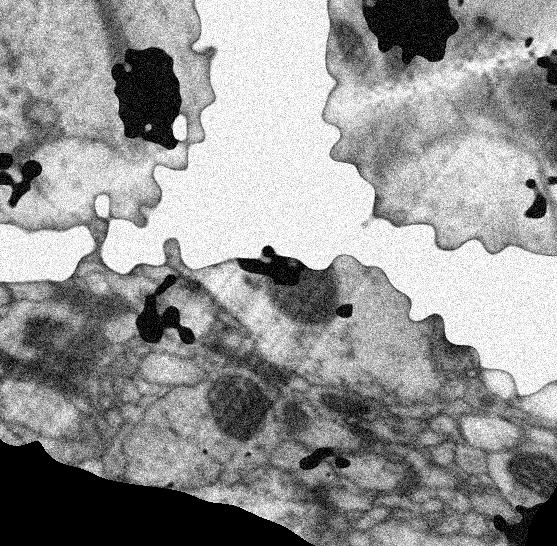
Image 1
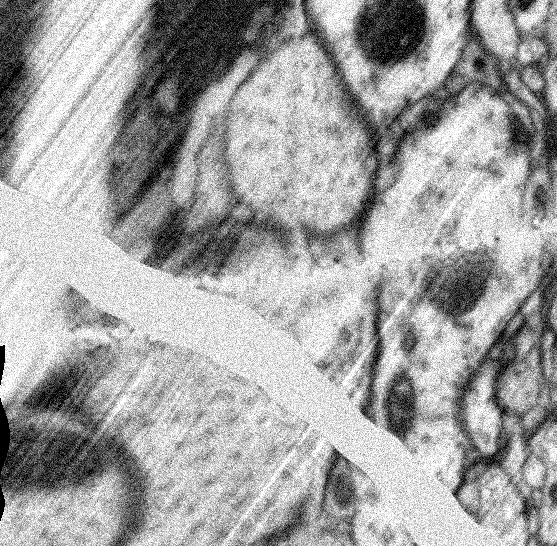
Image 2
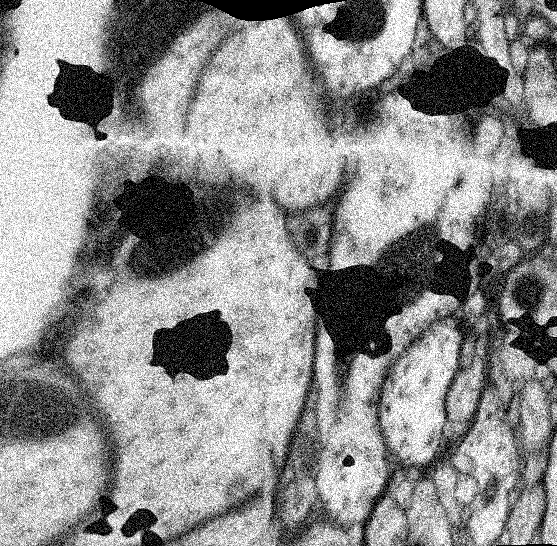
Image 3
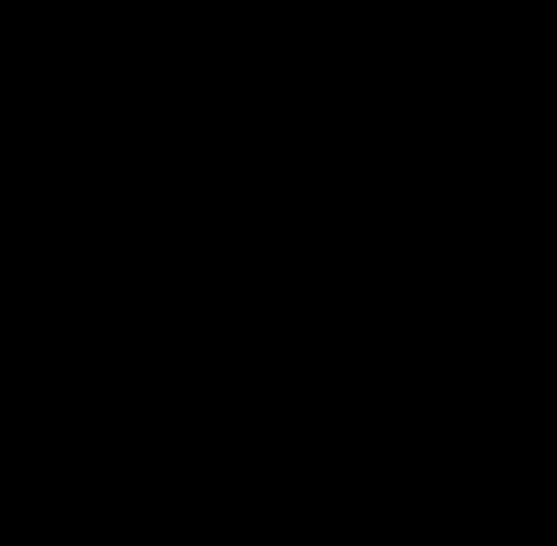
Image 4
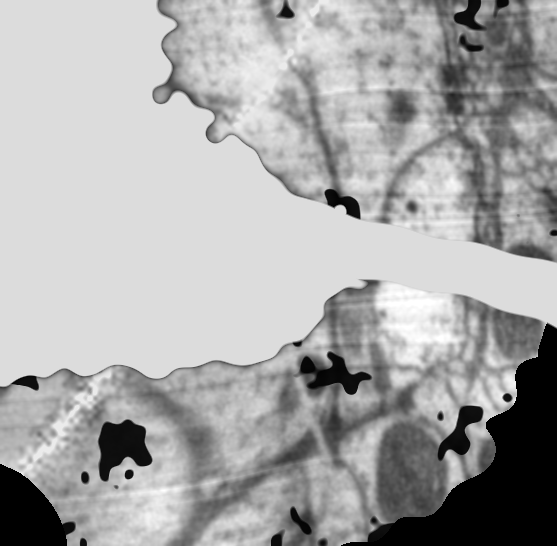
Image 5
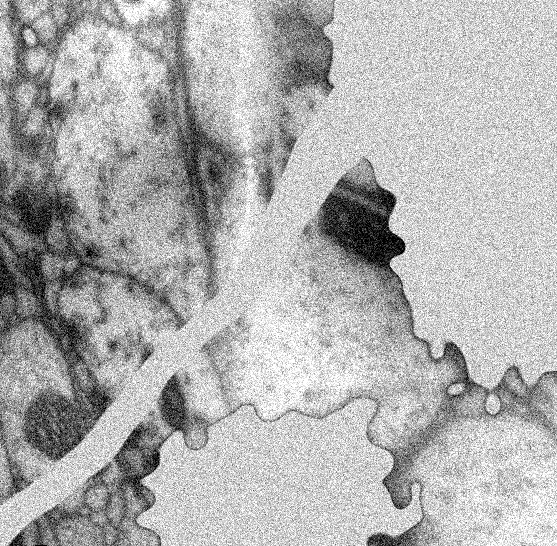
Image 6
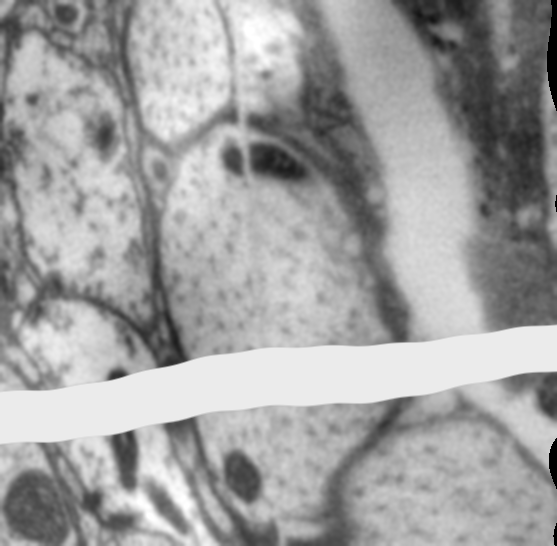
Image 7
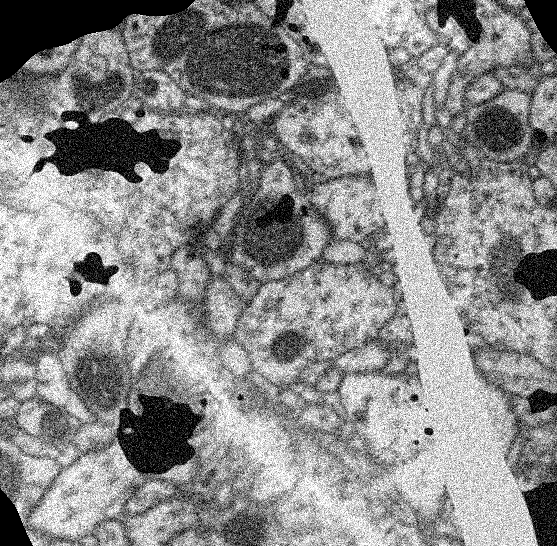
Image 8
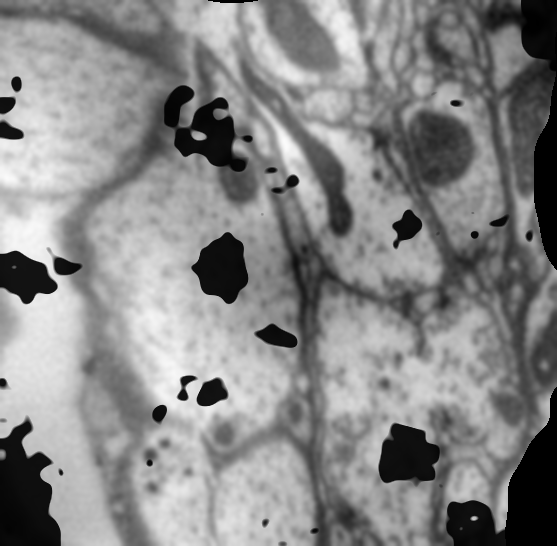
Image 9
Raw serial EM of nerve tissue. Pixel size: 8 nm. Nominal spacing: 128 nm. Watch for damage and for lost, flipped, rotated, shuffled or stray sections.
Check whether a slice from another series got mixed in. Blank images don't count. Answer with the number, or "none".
8

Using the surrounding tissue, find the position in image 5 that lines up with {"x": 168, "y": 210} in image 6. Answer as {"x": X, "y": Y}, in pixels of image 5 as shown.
{"x": 357, "y": 93}

